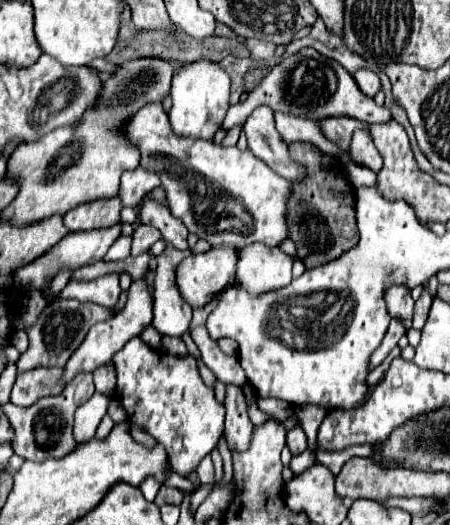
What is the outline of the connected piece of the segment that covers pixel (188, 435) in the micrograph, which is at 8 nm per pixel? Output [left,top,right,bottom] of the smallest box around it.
[112,336,224,476]

